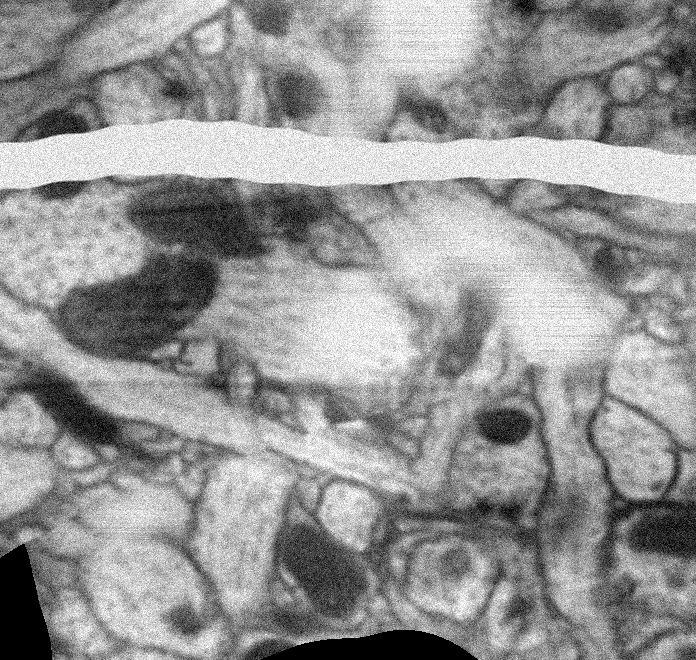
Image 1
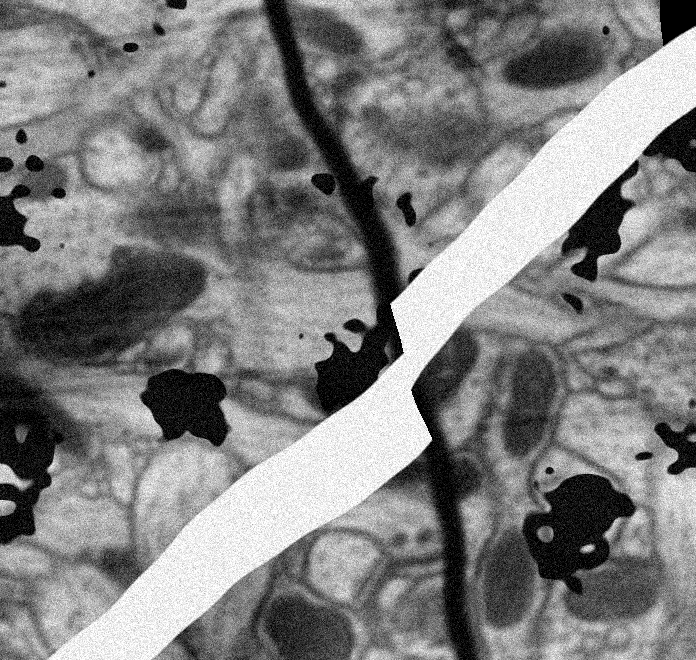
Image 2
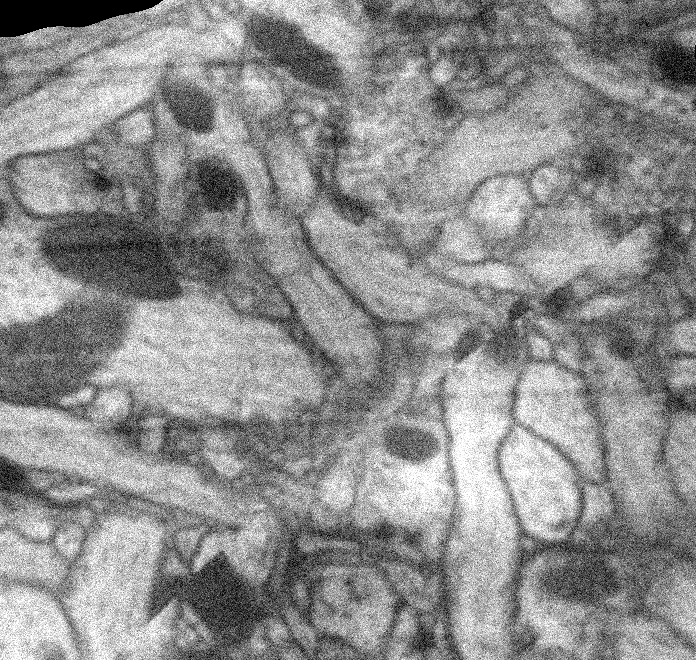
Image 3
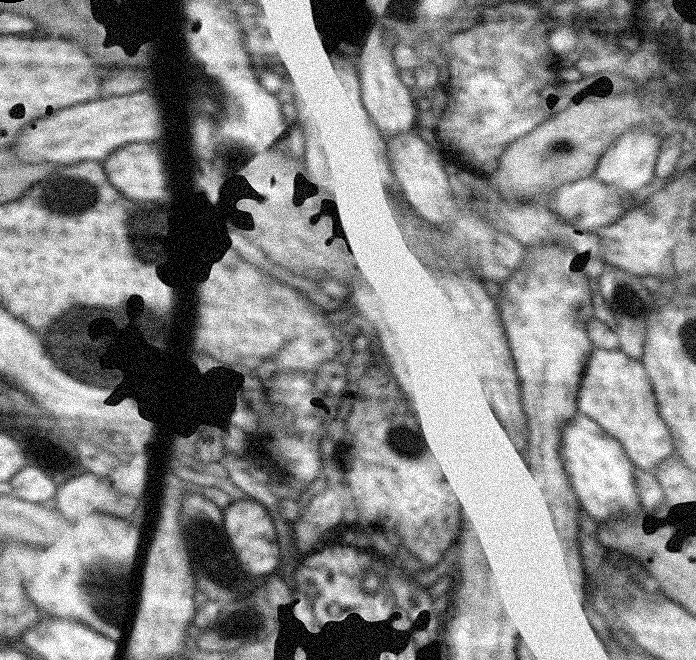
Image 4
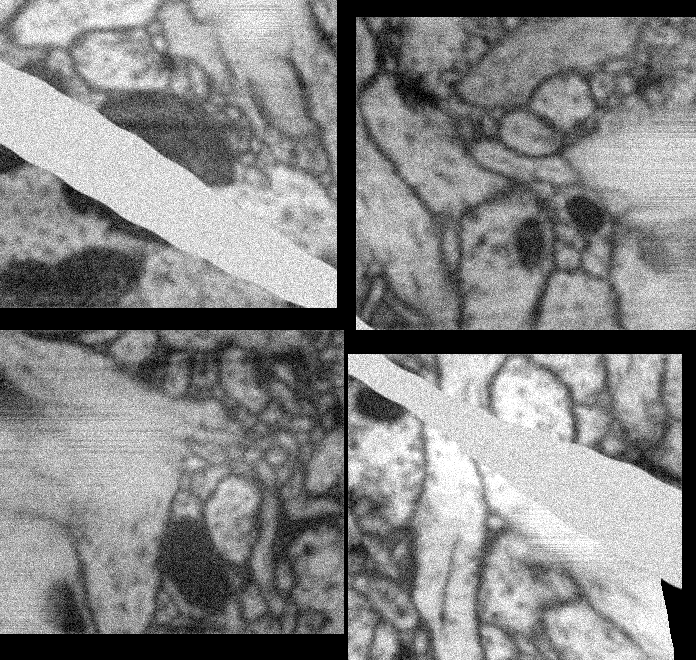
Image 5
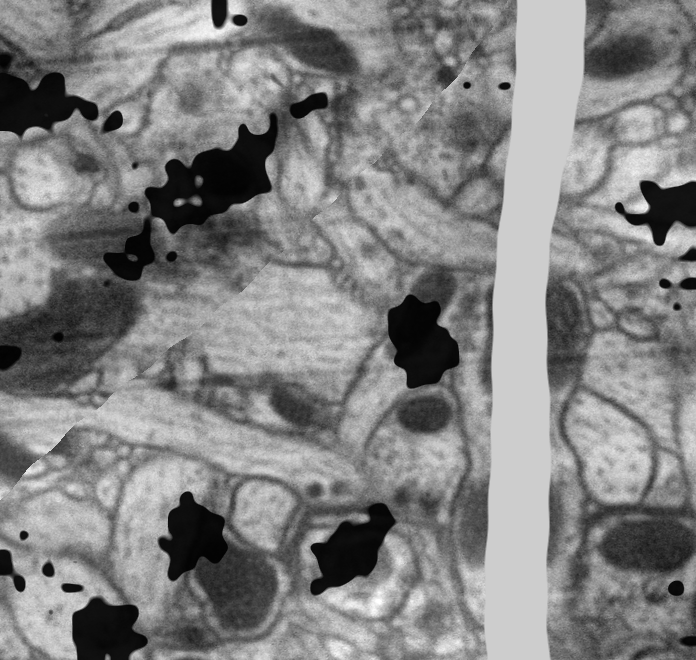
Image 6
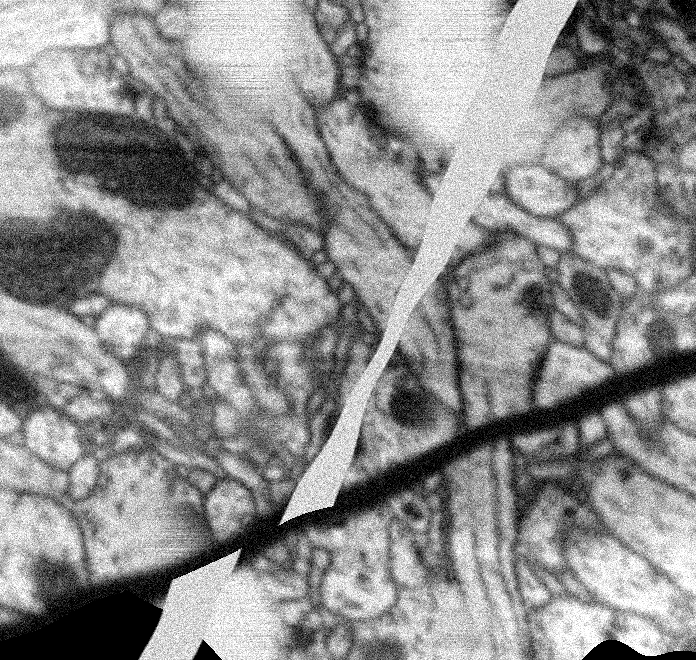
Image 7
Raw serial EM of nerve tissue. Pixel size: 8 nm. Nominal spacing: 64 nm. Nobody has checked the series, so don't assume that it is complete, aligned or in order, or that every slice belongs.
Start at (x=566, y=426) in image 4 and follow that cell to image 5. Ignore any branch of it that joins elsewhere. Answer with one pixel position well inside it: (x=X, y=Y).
(x=533, y=409)

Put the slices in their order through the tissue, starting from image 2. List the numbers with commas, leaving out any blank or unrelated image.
2, 6, 1, 3, 5, 7, 4

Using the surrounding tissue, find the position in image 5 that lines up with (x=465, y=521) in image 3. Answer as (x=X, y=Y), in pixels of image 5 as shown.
(x=433, y=490)

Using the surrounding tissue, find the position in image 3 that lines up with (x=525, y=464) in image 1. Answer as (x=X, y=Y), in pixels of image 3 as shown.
(x=432, y=486)

